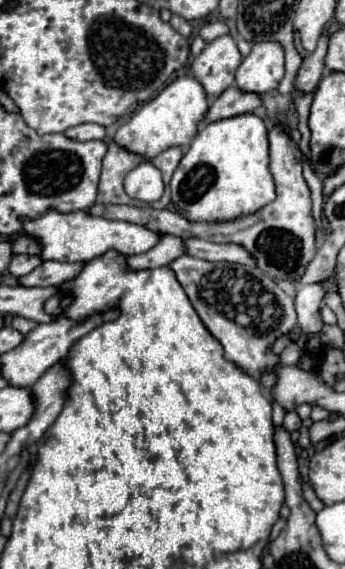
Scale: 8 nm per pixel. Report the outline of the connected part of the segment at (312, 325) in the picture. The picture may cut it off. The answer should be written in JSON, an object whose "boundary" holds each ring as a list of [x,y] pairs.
{"boundary":[[[322,283],[304,285],[302,289],[298,289],[296,311],[298,311],[300,329],[304,329],[308,333],[320,333],[320,329],[324,327],[324,321],[322,321],[322,315],[320,315],[320,307],[324,303],[326,293],[328,291],[326,291],[326,287]]]}

